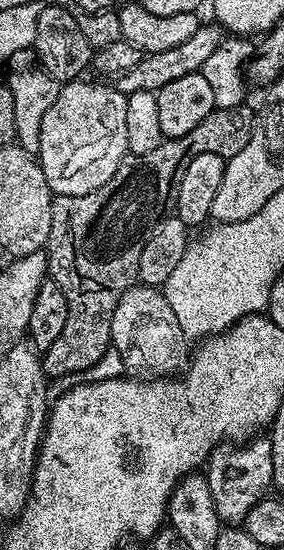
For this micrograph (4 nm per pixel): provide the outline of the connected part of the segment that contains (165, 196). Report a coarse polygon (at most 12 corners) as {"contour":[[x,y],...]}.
{"contour":[[252,108],[214,109],[54,196],[47,273],[67,323],[46,378],[84,374],[138,284],[143,243],[195,155],[247,147]]}

